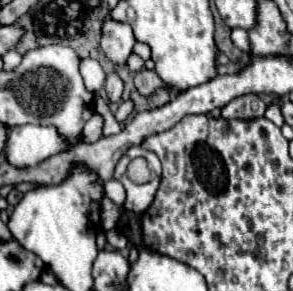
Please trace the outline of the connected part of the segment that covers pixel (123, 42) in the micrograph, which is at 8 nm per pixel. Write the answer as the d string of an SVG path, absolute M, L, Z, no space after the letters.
M108 18L104 22L100 46L110 62L126 64L128 56L132 54L134 44L136 44L136 38L132 34L130 24L122 24L122 22L116 22L112 18Z

